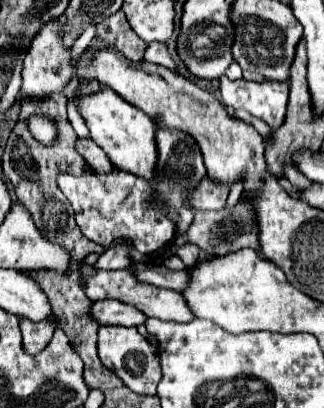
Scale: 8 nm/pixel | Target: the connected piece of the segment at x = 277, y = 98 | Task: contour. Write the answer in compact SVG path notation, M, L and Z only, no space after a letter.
M221 76L221 98L225 106L247 110L255 118L267 122L273 130L285 120L289 84L287 82L249 82L229 80Z

